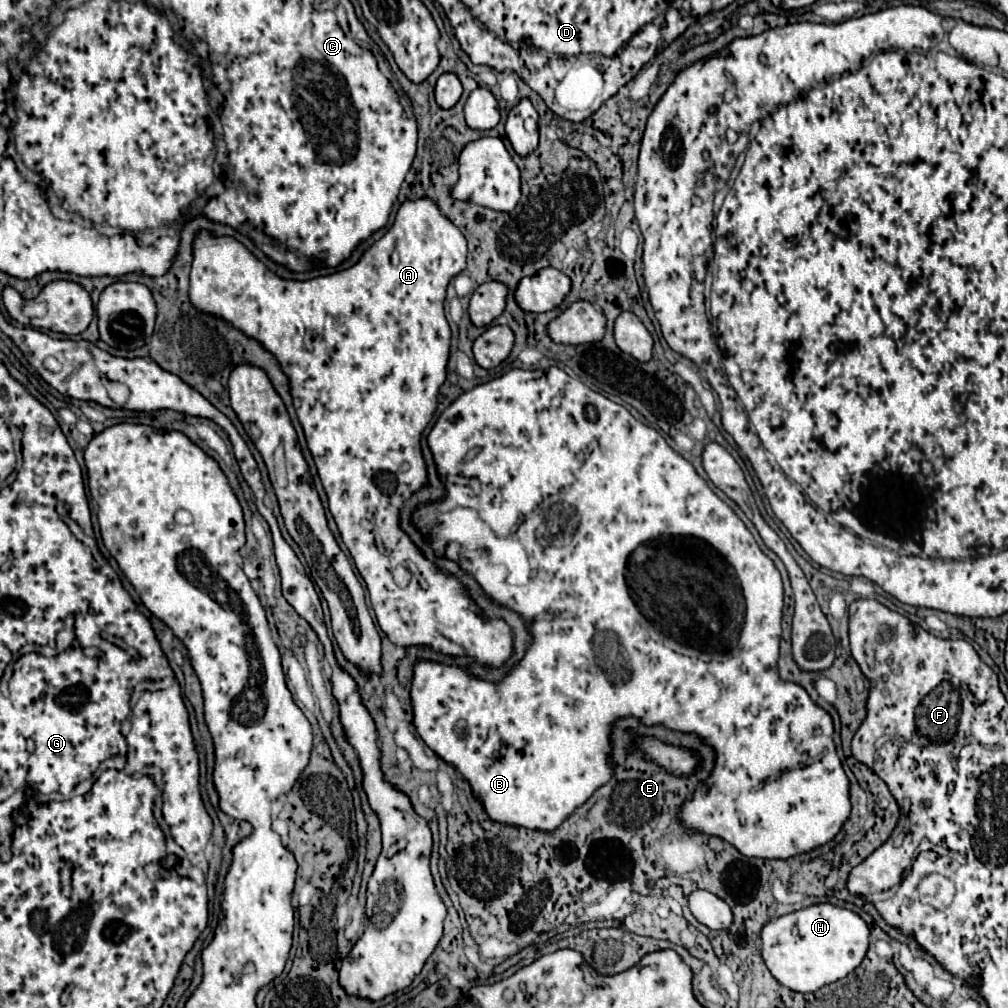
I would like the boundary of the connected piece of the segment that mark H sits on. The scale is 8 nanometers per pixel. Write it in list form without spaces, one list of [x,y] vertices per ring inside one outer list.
[[[818,903],[766,923],[762,943],[762,957],[770,973],[792,991],[812,993],[846,977],[862,963],[870,945],[870,927],[850,909]]]

